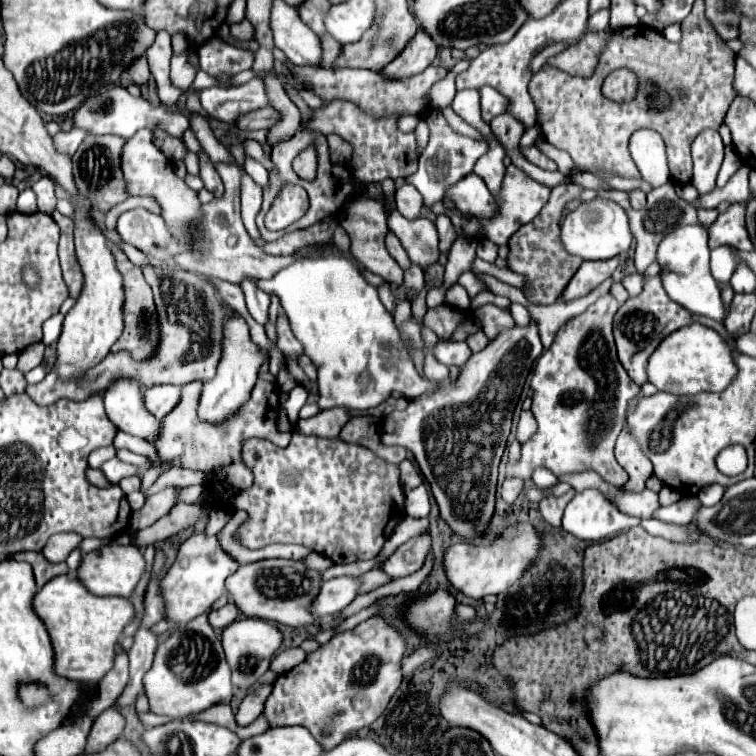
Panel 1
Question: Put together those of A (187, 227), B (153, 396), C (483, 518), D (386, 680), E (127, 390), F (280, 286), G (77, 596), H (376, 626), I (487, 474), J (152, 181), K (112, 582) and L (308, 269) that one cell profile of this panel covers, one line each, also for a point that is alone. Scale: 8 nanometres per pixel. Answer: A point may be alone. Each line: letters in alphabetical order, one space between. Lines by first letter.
A J
B
C I
D H
E
F L
G
K

